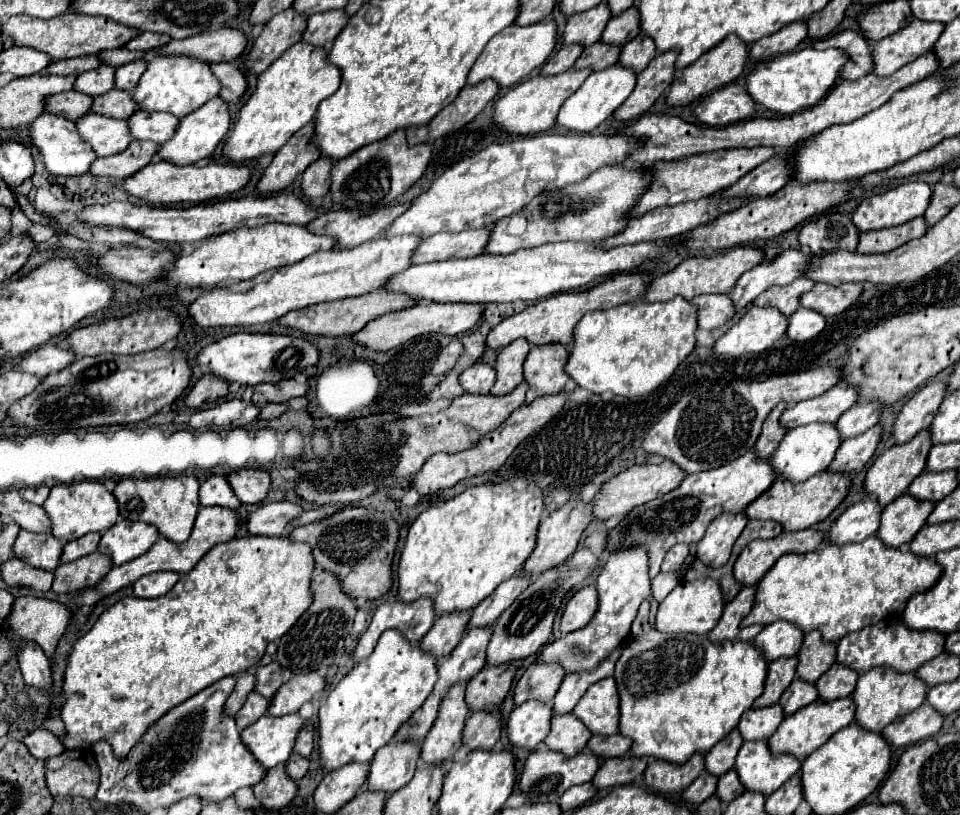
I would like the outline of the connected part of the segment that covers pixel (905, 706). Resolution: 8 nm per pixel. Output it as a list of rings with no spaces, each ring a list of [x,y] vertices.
[[[876,667],[872,671],[866,671],[860,675],[858,685],[852,693],[852,699],[856,703],[856,723],[868,731],[880,733],[894,719],[918,709],[924,703],[926,693],[928,685],[920,677],[916,677],[916,673],[900,673],[886,667]]]

